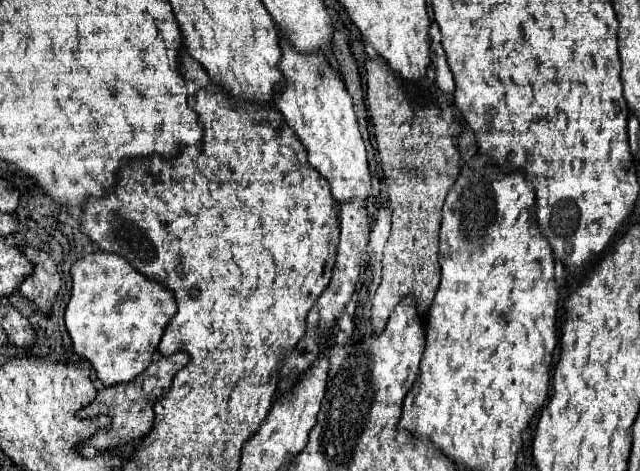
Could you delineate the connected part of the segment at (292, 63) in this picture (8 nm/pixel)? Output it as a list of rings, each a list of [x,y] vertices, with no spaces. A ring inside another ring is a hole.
[[[281,37],[279,43],[283,53],[279,69],[285,79],[275,91],[275,107],[283,113],[299,141],[307,147],[311,167],[315,167],[329,181],[335,201],[349,201],[353,197],[367,199],[367,195],[371,195],[367,151],[359,133],[351,97],[339,71],[335,71],[321,53],[303,55],[295,51],[287,37]]]

